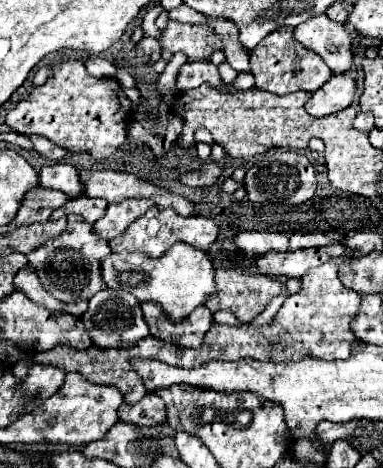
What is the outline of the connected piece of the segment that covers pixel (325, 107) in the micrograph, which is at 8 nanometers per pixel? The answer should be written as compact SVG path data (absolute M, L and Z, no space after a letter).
M334 75L332 81L328 81L326 85L322 85L322 89L312 93L304 109L312 117L326 117L338 113L352 103L354 89L354 79L350 75Z

